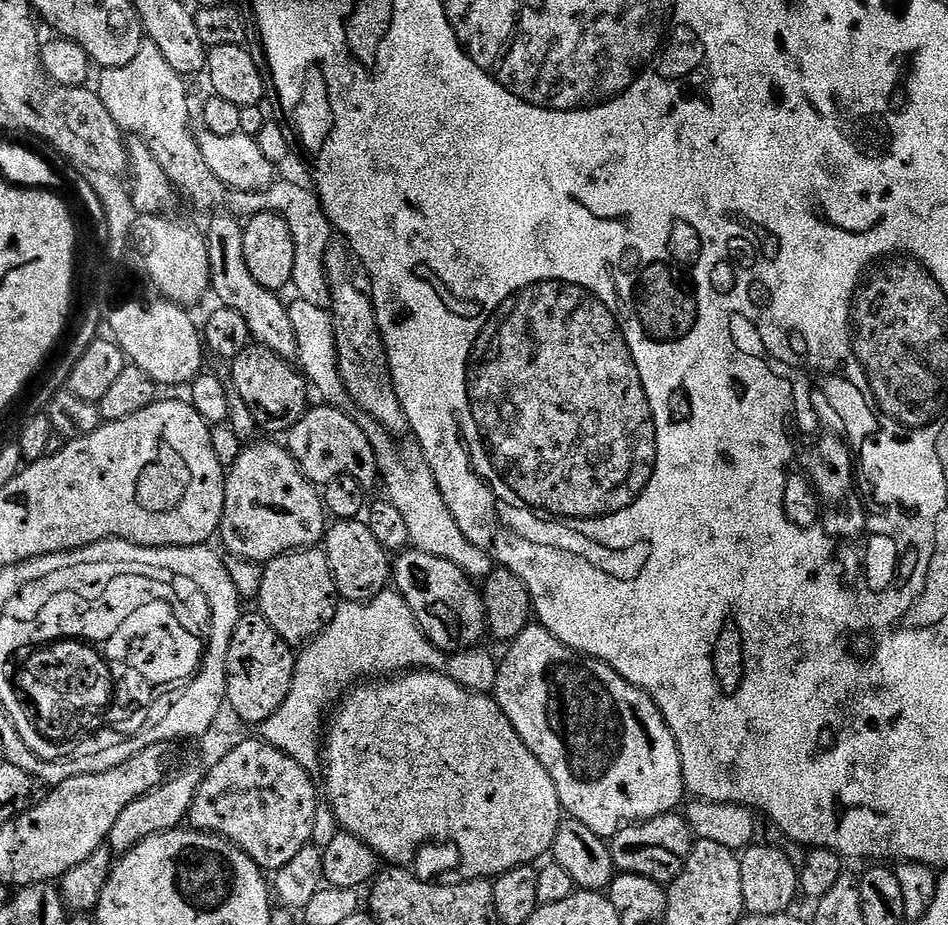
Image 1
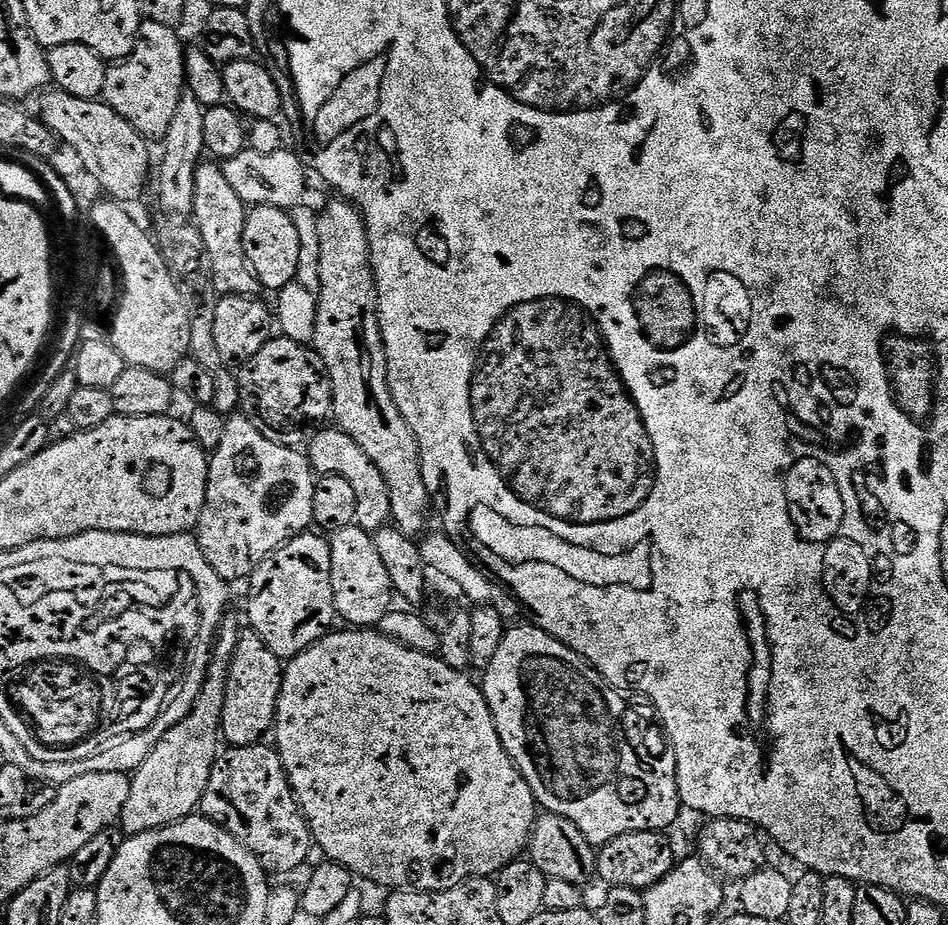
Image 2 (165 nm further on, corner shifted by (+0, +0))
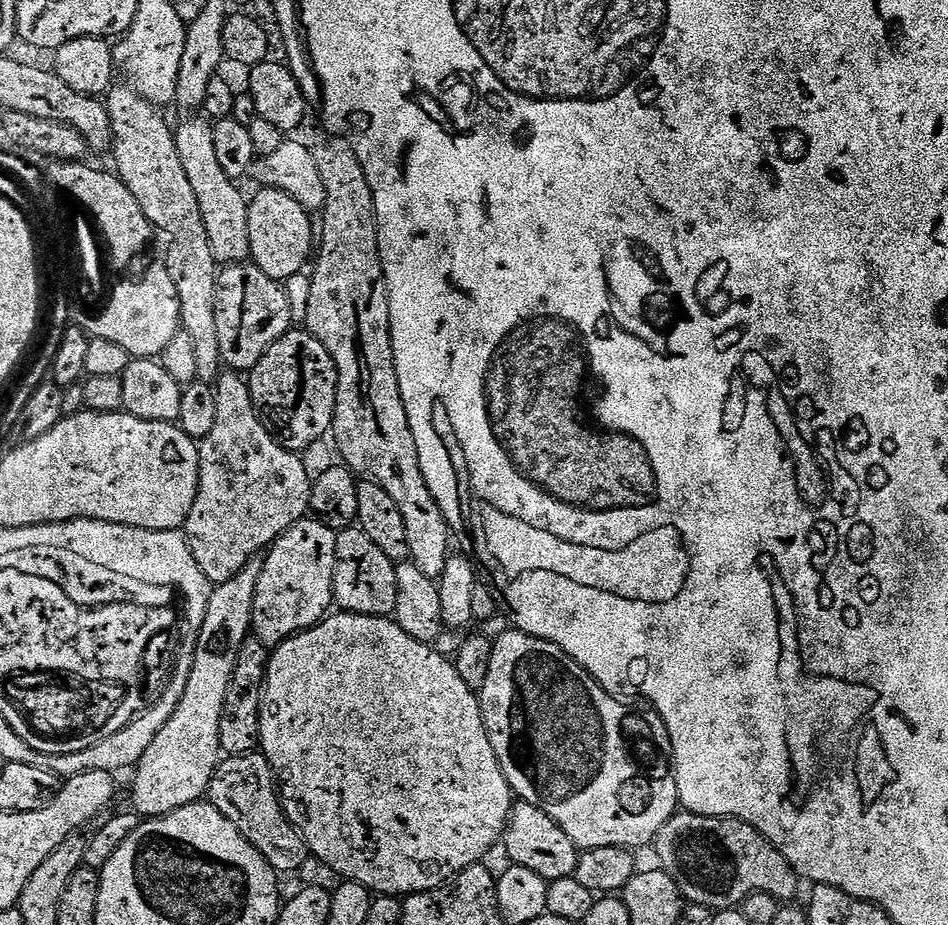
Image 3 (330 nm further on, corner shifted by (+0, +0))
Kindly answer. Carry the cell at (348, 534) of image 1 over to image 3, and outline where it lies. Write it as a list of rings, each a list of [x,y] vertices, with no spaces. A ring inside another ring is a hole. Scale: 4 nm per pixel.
[[[358,526],[341,530],[335,542],[335,582],[333,601],[341,610],[364,616],[393,615],[397,604],[395,563]]]

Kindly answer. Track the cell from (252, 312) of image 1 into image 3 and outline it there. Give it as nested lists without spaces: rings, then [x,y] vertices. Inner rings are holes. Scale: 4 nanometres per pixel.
[[[204,118],[185,120],[188,121],[181,128],[175,129],[178,158],[182,158],[186,178],[190,178],[190,187],[194,190],[194,195],[198,197],[212,257],[220,266],[243,264],[250,256],[249,197],[243,196],[236,189],[239,188],[237,181],[228,177],[226,170],[222,170],[222,166],[218,166],[218,154],[214,154],[213,125]]]

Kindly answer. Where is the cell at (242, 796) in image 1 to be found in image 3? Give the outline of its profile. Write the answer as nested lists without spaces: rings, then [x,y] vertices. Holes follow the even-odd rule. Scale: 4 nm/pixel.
[[[260,754],[228,756],[212,777],[210,802],[249,840],[268,860],[277,873],[299,873],[302,862],[310,854],[303,836],[280,807],[278,784],[268,761]]]

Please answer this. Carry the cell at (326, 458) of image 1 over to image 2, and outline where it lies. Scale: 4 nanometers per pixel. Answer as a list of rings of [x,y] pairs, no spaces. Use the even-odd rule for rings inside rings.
[[[339,426],[321,427],[320,431],[308,441],[306,445],[306,455],[308,461],[312,463],[313,473],[321,477],[337,475],[339,478],[346,478],[350,482],[351,488],[357,495],[359,504],[358,525],[362,531],[374,533],[379,528],[389,527],[392,519],[390,510],[390,490],[386,490],[386,478],[382,478],[382,473],[378,471],[378,466],[366,458],[366,453],[362,451],[362,446],[350,438]]]

